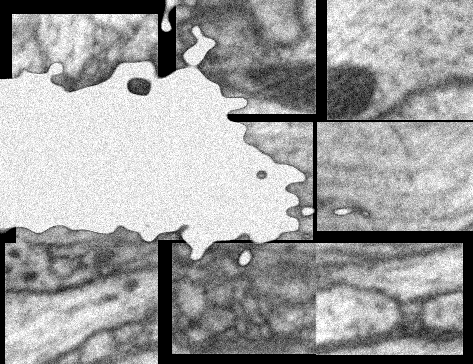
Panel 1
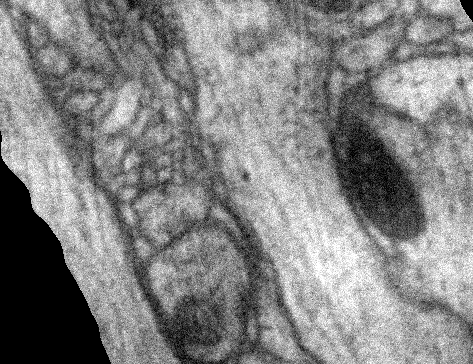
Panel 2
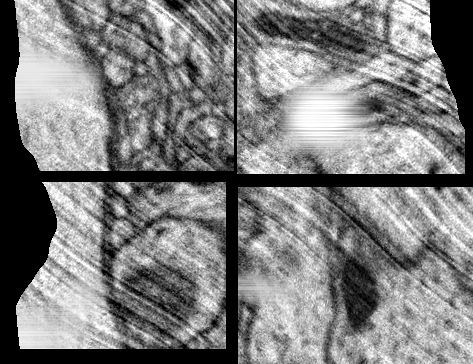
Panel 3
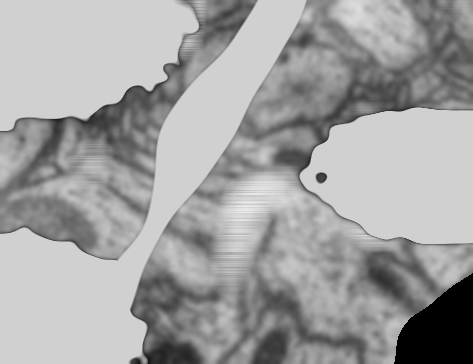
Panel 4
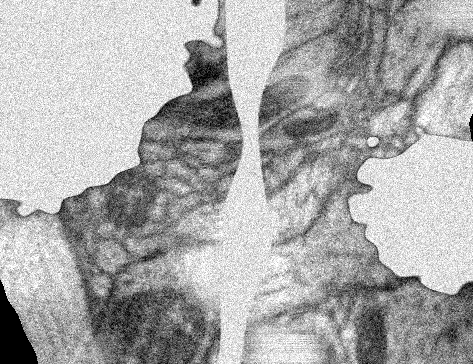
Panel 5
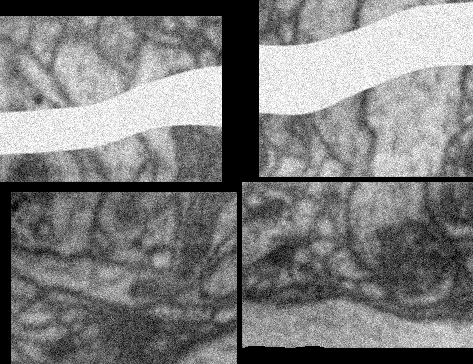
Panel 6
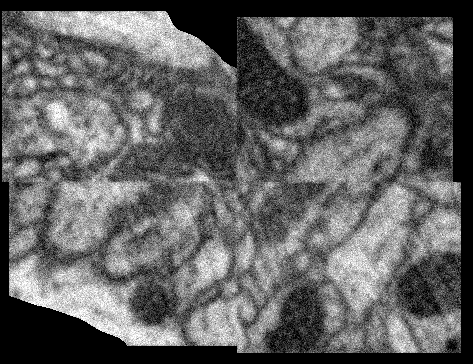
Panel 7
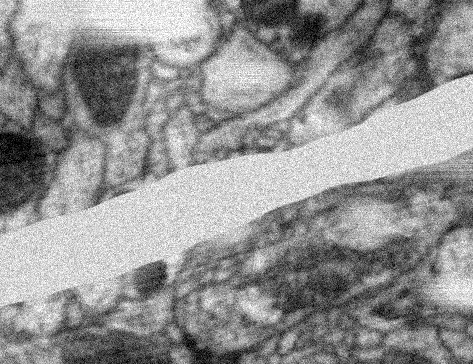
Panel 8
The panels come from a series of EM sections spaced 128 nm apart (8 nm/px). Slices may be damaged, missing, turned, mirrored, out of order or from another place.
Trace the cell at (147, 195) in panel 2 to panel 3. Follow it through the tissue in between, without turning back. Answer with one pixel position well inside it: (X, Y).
(211, 202)

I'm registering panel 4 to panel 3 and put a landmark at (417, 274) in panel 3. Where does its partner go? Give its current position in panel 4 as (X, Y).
(339, 339)

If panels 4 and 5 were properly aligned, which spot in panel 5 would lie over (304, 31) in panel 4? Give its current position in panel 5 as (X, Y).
(206, 63)

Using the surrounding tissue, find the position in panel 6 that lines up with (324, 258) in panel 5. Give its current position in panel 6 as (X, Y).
(405, 120)

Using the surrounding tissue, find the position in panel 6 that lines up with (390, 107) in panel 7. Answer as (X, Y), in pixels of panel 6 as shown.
(394, 198)

